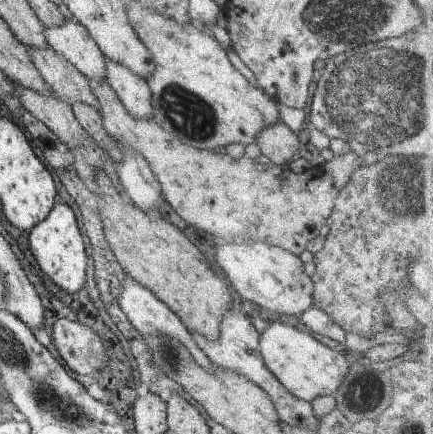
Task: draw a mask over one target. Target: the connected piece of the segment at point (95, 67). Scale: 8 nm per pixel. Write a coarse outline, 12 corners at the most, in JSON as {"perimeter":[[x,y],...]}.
{"perimeter":[[82,24],[45,28],[47,43],[90,81],[108,59]]}

